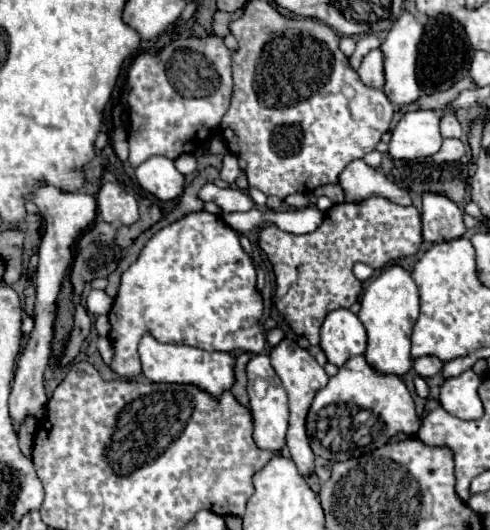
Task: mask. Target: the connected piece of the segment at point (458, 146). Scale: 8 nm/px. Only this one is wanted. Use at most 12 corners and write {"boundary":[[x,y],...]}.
{"boundary":[[443,140],[435,162],[457,162],[467,148],[461,140]]}

